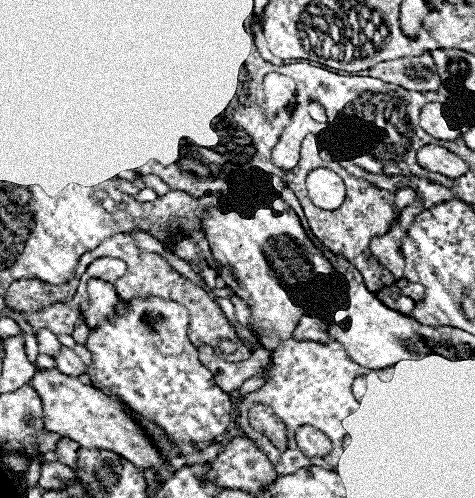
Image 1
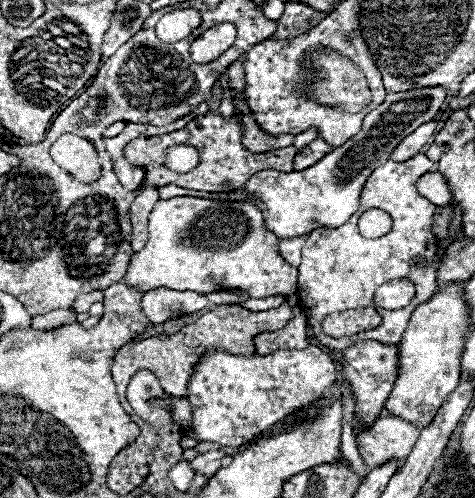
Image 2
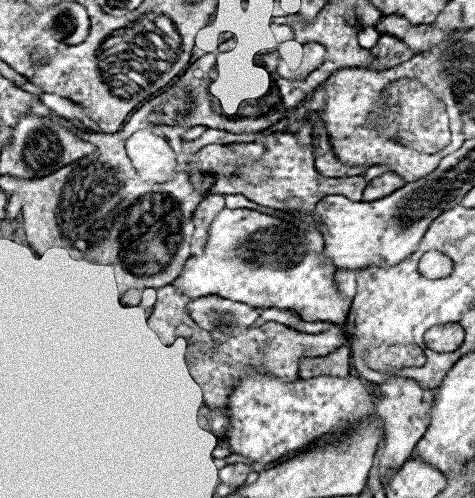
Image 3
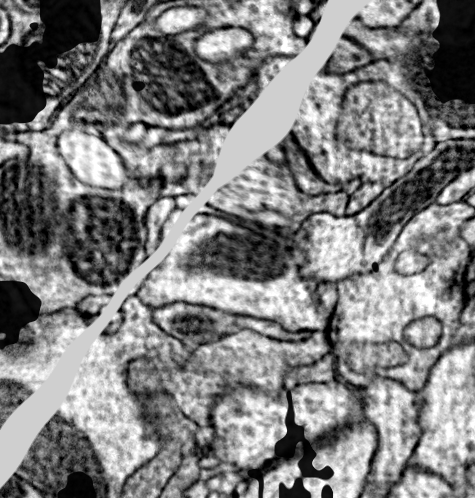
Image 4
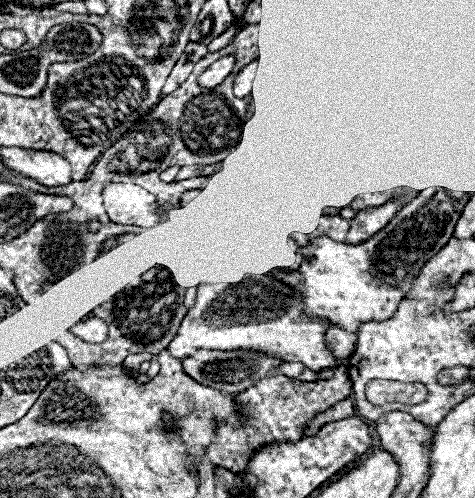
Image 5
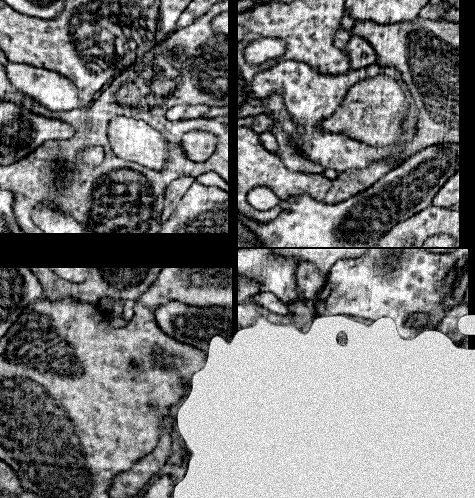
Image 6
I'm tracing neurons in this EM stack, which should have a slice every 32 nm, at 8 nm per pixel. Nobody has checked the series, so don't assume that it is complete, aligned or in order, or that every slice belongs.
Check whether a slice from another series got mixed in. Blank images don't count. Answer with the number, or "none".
none

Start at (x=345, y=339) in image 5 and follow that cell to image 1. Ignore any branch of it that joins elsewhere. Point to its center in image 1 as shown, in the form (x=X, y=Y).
(x=308, y=329)

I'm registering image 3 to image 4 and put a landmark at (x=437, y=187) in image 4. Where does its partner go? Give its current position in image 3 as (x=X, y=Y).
(x=463, y=188)

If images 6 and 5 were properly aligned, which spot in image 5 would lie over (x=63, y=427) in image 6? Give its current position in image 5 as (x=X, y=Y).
(x=103, y=483)

